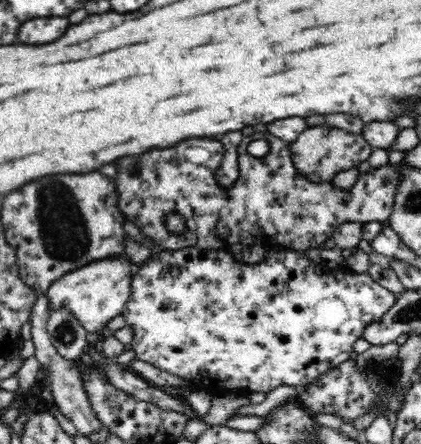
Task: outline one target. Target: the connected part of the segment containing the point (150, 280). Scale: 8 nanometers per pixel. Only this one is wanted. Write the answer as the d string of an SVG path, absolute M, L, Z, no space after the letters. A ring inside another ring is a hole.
M188 247L178 250L161 249L153 252L149 258L136 267L134 276L130 280L130 298L126 303L122 315L126 319L128 327L135 331L131 347L136 351L137 359L153 364L184 381L202 380L206 386L206 380L238 380L242 388L248 388L249 392L268 394L279 386L297 387L303 389L316 382L320 376L328 374L332 368L350 360L354 343L362 337L363 329L374 322L381 320L390 308L394 307L397 295L381 286L370 277L369 273L352 274L350 270L350 286L336 280L334 267L327 264L314 264L302 252L292 249L274 248L266 251L265 257L256 264L248 264L243 260L237 261L231 253L225 250L202 250L198 247Z

